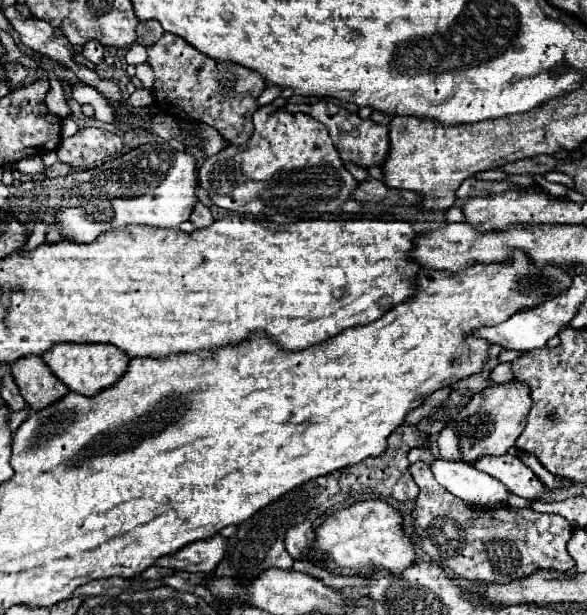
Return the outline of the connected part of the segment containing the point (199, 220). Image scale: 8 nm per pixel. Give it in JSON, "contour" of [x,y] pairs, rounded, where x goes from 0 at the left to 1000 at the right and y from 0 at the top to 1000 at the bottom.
{"contour":[[[336,327],[332,337],[329,337],[329,346],[325,346],[325,356],[322,359],[329,363],[329,369],[339,372],[339,369],[359,366],[363,363],[363,350],[359,350],[356,337],[349,337],[342,327]]]}

